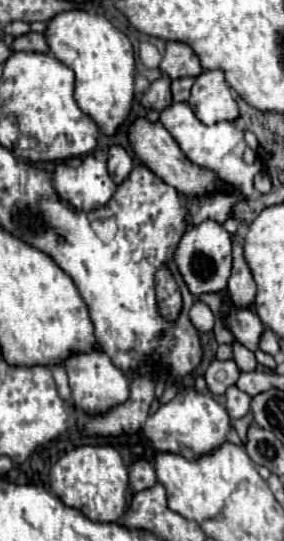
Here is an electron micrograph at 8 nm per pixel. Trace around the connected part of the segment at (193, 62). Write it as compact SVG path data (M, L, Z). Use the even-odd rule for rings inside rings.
M169 41L161 67L159 67L165 75L169 75L171 79L179 79L179 77L197 77L203 69L199 65L199 57L195 55L195 51L185 45L185 43L177 43L177 41Z

